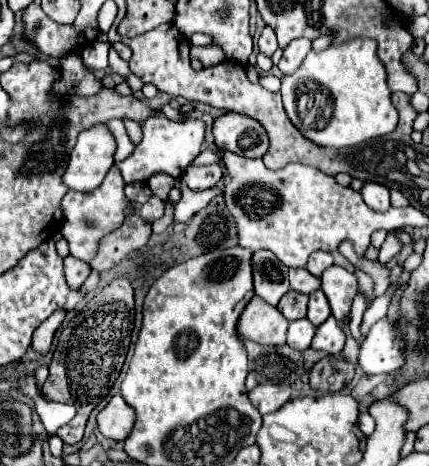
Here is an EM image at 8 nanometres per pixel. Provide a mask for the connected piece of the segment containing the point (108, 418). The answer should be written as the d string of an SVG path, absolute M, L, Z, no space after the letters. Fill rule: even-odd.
M114 395L96 417L98 431L112 441L124 441L130 435L134 421L136 421L134 409L120 395Z

